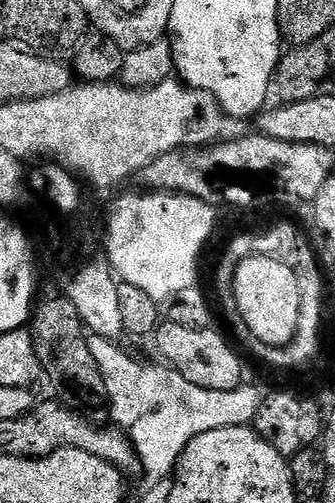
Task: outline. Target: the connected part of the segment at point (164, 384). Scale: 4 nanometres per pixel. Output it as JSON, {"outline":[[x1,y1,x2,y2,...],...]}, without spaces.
{"outline":[[96,335,90,336,88,341,91,355,103,375,112,424,127,431,128,439,137,452,140,472,145,472,146,486,158,485,174,476,177,460,191,439,223,427,252,426,257,414,259,393,248,383,242,383,231,391,195,387,195,383,187,383,183,375,174,373,168,367,156,369,153,365,136,361,117,344,116,340]]}

